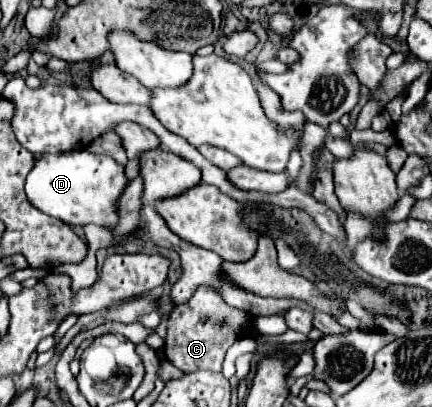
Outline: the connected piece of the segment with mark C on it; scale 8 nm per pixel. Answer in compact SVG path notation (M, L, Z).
M201 286L197 288L197 292L191 296L189 302L175 306L171 310L167 338L165 338L165 358L185 374L195 370L221 372L225 352L243 334L249 322L251 318L245 310L227 306L225 302L221 302L217 290L209 286Z

